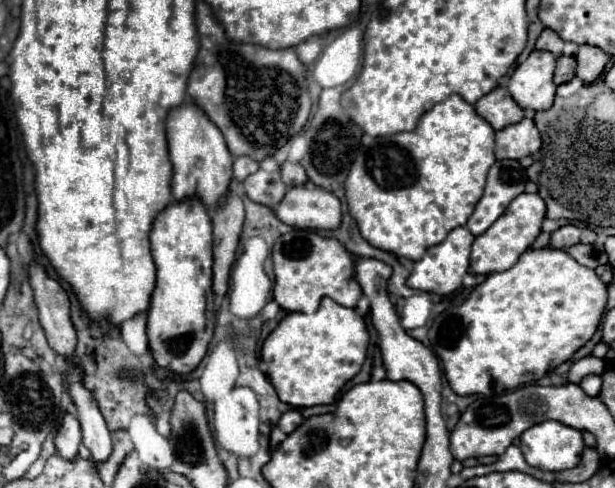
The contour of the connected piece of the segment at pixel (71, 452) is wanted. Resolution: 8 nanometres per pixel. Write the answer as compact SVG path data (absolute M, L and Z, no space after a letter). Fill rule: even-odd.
M67 413L63 417L63 423L61 423L57 435L55 435L57 453L63 459L75 459L77 457L79 443L81 443L81 427L79 427L79 421L71 413Z

